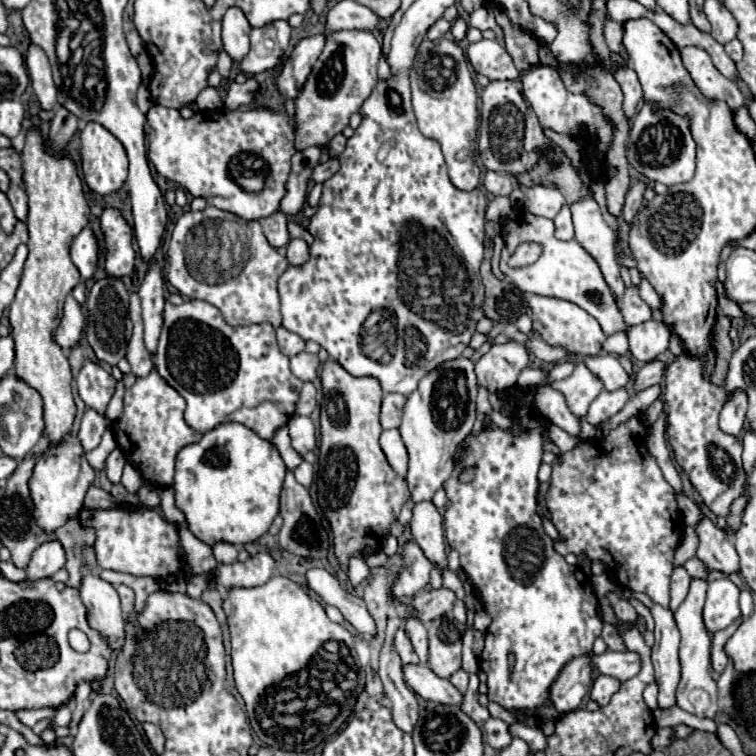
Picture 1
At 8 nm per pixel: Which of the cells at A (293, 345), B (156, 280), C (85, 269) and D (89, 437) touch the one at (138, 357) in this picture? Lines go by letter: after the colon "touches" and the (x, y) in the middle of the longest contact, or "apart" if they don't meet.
A: apart
B: touches (143, 325)
C: apart
D: apart

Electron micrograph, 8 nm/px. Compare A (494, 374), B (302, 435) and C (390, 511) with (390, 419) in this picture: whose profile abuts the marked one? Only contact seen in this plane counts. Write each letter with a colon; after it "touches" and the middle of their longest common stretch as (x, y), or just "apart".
A: apart
B: apart
C: touches (379, 412)

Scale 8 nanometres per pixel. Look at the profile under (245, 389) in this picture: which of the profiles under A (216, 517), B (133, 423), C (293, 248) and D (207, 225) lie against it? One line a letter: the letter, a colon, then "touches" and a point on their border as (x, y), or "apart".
A: touches (242, 424)
B: touches (182, 396)
C: apart
D: touches (225, 320)

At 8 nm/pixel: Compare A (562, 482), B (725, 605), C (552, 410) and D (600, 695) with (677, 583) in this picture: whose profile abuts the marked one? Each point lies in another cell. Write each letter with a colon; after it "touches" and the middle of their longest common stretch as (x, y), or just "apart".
A: touches (669, 587)
B: apart
C: apart
D: apart

